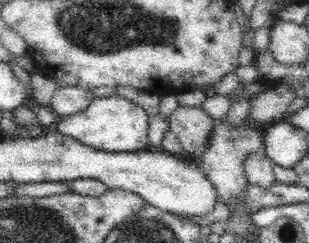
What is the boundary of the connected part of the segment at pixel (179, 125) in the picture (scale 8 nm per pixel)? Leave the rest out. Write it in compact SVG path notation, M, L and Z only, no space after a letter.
M181 106L168 116L169 127L176 134L182 149L197 157L207 145L216 121L200 106Z

